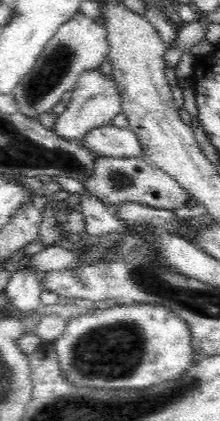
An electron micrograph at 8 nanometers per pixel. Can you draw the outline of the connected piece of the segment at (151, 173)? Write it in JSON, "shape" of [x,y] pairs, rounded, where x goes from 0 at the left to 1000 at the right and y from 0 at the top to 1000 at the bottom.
{"shape":[[[441,373],[418,418],[386,425],[373,437],[400,461],[436,466],[500,496],[564,482],[641,482],[705,496],[777,501],[868,487],[855,456],[782,418],[705,397],[664,373]]]}

